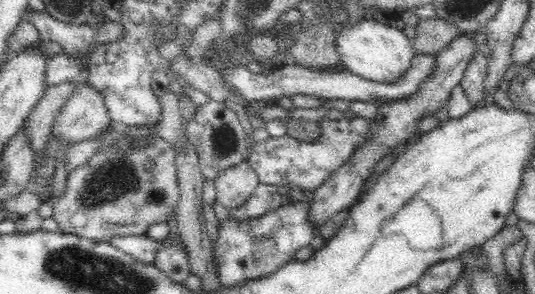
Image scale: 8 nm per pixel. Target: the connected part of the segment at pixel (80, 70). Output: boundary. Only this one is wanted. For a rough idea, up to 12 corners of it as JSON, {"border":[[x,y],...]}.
{"border":[[102,43],[81,56],[56,53],[48,60],[46,86],[88,83],[90,59]]}

